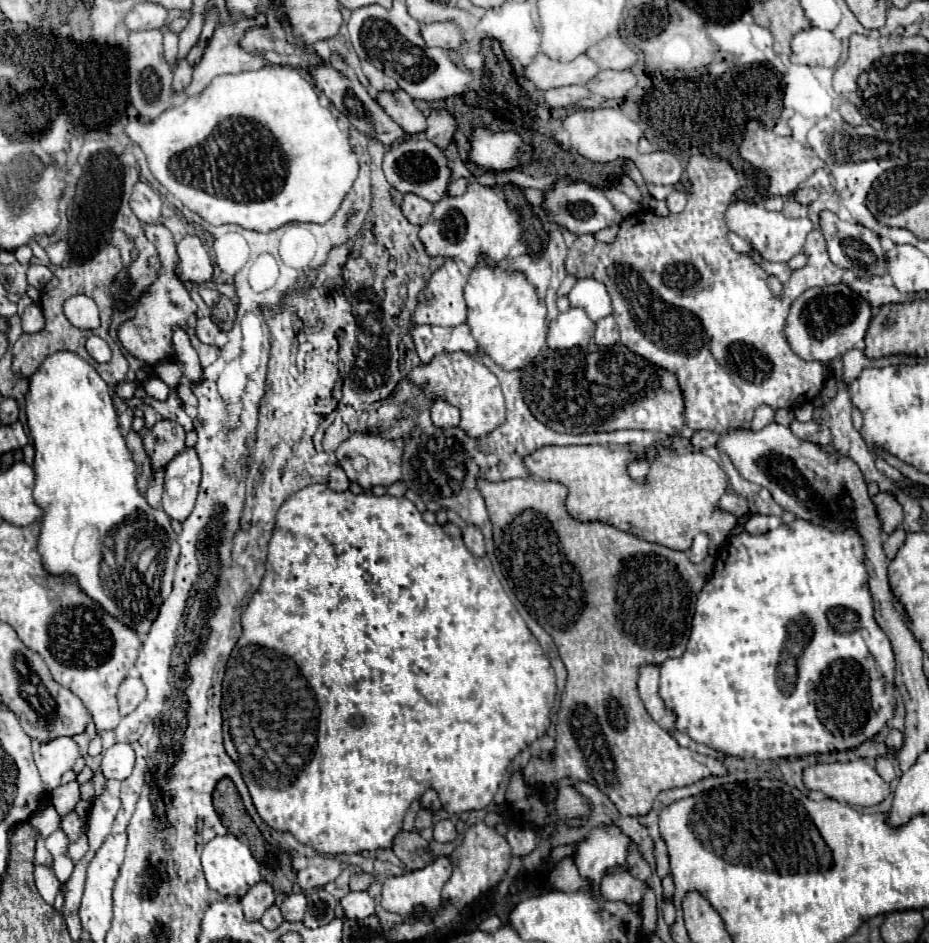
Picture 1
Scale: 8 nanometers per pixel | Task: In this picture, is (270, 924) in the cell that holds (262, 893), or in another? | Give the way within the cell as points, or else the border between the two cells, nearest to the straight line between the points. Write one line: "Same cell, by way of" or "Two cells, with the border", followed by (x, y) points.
Two cells, with the border (260, 921), (262, 915), (271, 906), (278, 904)

